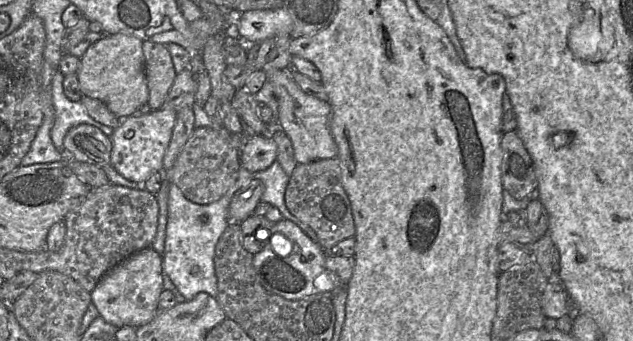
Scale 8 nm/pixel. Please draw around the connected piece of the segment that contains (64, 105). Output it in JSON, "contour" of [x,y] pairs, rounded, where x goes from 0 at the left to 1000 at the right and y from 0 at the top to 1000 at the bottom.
{"contour":[[[93,205],[82,229],[82,293],[87,320],[87,358],[81,378],[81,408],[92,443],[101,437],[101,402],[106,387],[126,364],[141,364],[175,402],[179,375],[150,355],[137,328],[128,296],[109,293],[100,264],[101,217]]]}

